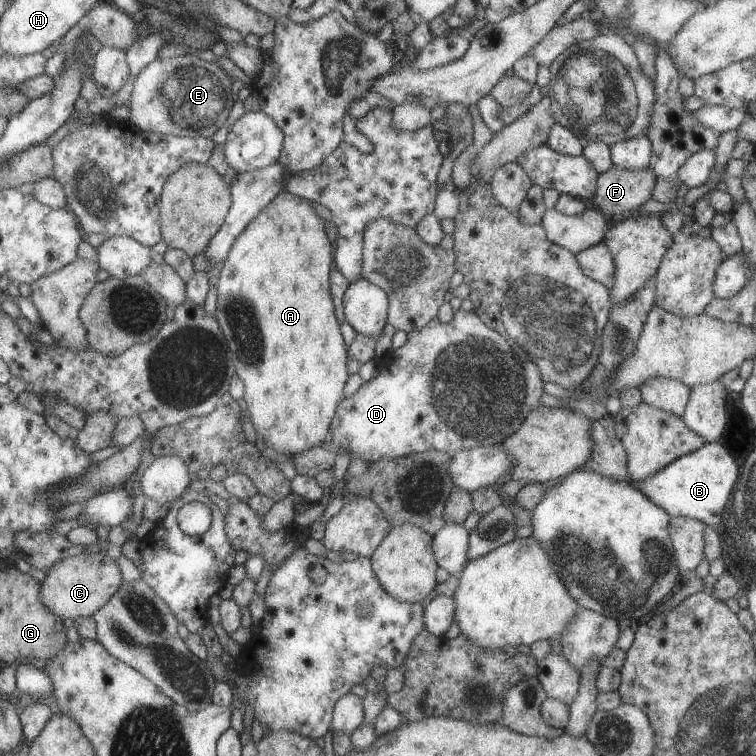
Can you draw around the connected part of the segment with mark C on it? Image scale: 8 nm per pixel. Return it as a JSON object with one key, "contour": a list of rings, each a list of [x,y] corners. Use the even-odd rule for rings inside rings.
{"contour":[[[82,553],[53,564],[46,571],[45,580],[40,583],[39,602],[61,619],[91,617],[109,598],[117,592],[123,578],[116,560],[100,553]]]}

